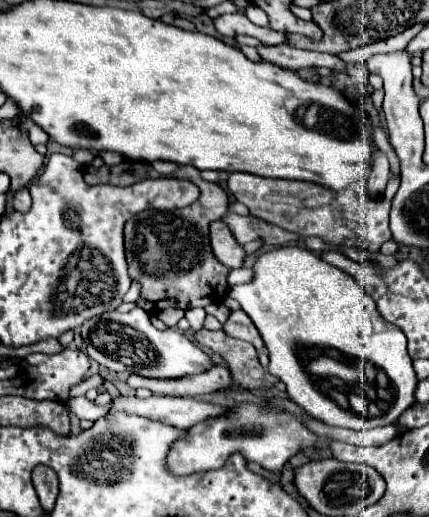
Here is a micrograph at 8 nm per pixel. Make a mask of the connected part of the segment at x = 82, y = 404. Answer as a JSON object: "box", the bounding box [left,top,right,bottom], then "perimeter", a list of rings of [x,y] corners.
{"box":[67,396,111,422],"perimeter":[[[85,396],[69,398],[67,404],[69,404],[71,412],[75,412],[79,418],[91,420],[91,422],[95,422],[95,420],[101,418],[101,416],[105,416],[105,414],[111,410],[111,404],[107,404],[107,406],[97,406],[93,400],[87,400]]]}

